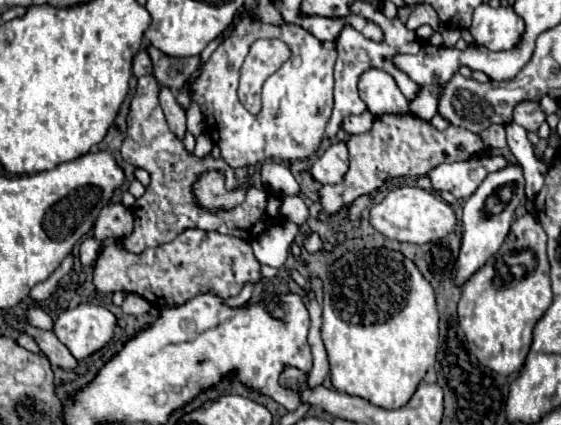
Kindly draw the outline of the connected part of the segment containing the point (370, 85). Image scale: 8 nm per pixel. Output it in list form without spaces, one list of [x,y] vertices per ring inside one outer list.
[[[368,70],[360,76],[358,90],[362,100],[368,106],[368,112],[374,116],[380,114],[406,114],[408,110],[408,100],[404,94],[398,90],[396,82],[392,80],[390,74],[382,70]]]

